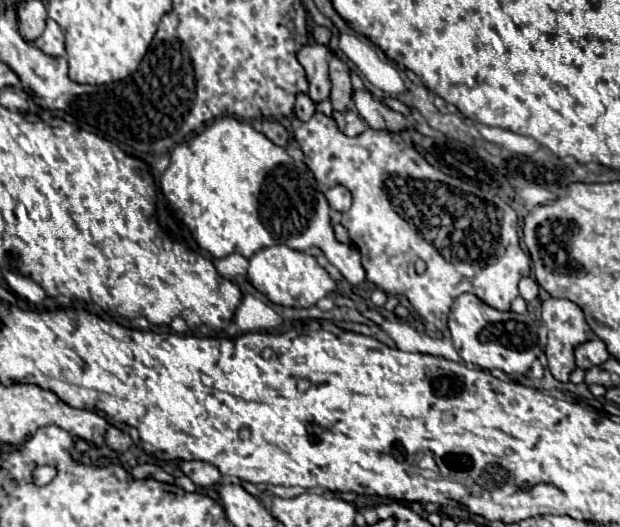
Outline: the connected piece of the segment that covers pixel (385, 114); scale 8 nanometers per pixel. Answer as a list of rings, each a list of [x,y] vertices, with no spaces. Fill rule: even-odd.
[[[354,89],[352,101],[354,101],[356,111],[362,115],[362,119],[374,129],[400,131],[406,127],[406,119],[400,113],[392,111],[390,107],[386,107],[380,101],[376,101],[374,95],[364,89]]]

